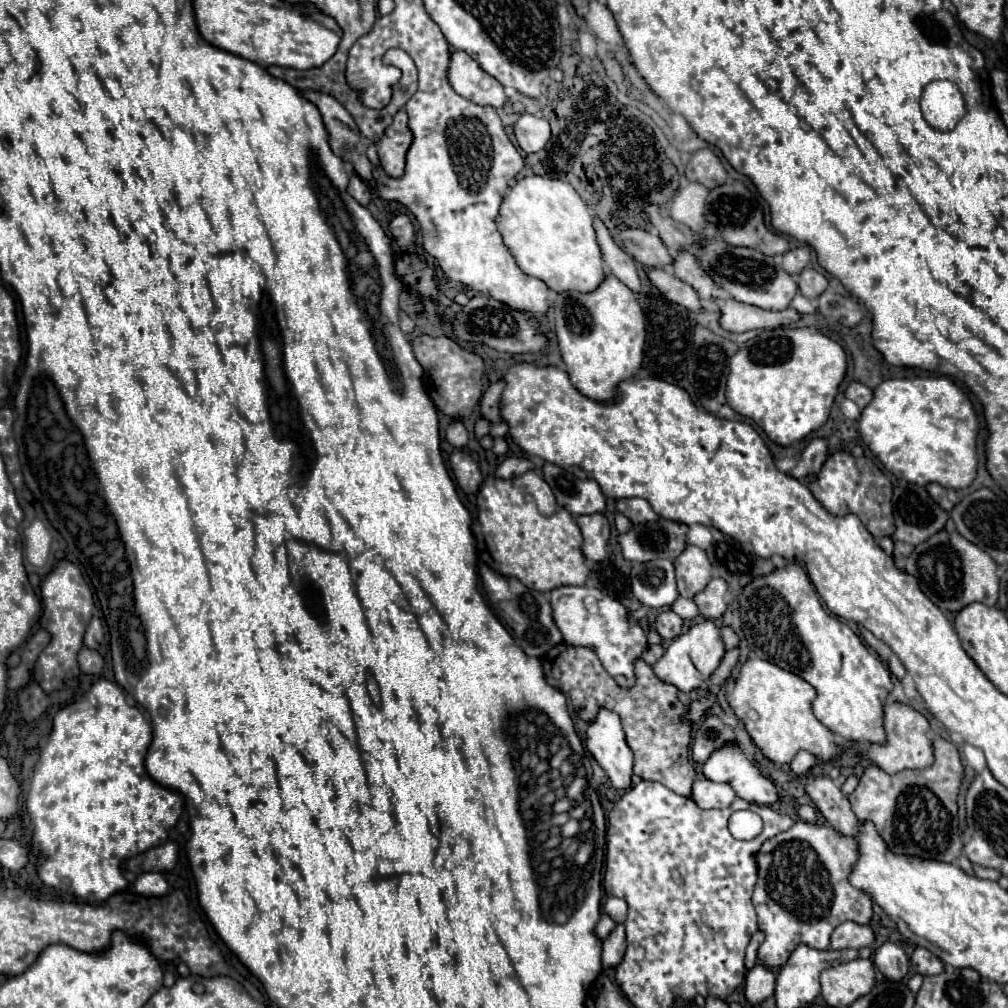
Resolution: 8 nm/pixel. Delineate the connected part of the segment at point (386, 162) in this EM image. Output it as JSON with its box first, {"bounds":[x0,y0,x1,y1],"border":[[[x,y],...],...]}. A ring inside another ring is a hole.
{"bounds":[378,110,412,178],"border":[[[404,110],[394,114],[394,122],[386,128],[378,142],[378,156],[384,172],[392,178],[400,178],[406,164],[406,152],[412,144],[412,132],[408,128],[408,116]]]}

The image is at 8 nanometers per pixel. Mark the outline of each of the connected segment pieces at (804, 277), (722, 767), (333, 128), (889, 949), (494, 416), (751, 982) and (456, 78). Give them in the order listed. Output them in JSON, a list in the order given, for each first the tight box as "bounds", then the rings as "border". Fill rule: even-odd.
[{"bounds":[798,266,828,298],"border":[[[808,266],[798,276],[798,288],[800,288],[802,296],[818,298],[828,288],[828,280],[820,272],[816,272],[812,266]]]},{"bounds":[704,746,778,804],"border":[[[724,746],[714,752],[704,768],[704,776],[712,782],[726,782],[734,788],[736,796],[756,804],[770,804],[778,800],[776,786],[752,764],[740,746]]]},{"bounds":[302,92,372,180],"border":[[[302,92],[302,96],[320,110],[322,122],[330,134],[330,146],[334,154],[344,162],[352,162],[360,178],[372,180],[372,166],[366,158],[368,140],[358,132],[358,126],[354,124],[346,108],[338,100],[322,92]]]},{"bounds":[874,942,910,982],"border":[[[892,942],[882,944],[874,952],[874,964],[888,980],[894,980],[894,982],[900,982],[910,970],[908,956],[898,944],[892,944]]]},{"bounds":[480,380,504,424],"border":[[[500,380],[496,384],[490,384],[490,388],[482,394],[480,416],[486,418],[490,424],[500,422],[500,396],[502,396],[502,390],[504,390],[504,382]]]},{"bounds":[744,964,776,1004],"border":[[[756,964],[746,974],[746,990],[744,990],[746,1000],[750,1004],[756,1004],[770,998],[774,994],[774,984],[776,984],[776,976],[772,974],[772,970],[762,964]]]},{"bounds":[448,52,506,108],"border":[[[452,52],[450,56],[450,70],[448,80],[452,88],[482,106],[500,108],[506,104],[506,92],[498,80],[494,80],[490,74],[486,74],[476,60],[472,60],[464,52]]]}]

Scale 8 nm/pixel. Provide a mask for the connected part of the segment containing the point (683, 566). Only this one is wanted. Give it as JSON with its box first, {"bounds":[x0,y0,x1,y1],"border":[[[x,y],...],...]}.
{"bounds":[674,546,712,598],"border":[[[686,546],[684,552],[674,560],[678,592],[684,598],[692,598],[712,578],[712,568],[706,552],[698,546]]]}

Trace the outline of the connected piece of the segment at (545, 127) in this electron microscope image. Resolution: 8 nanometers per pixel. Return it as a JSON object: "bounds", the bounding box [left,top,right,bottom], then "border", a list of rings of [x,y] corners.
{"bounds":[514,114,550,154],"border":[[[522,114],[514,126],[514,134],[516,134],[520,148],[526,154],[540,152],[550,140],[550,124],[544,118],[536,118],[532,114]]]}

